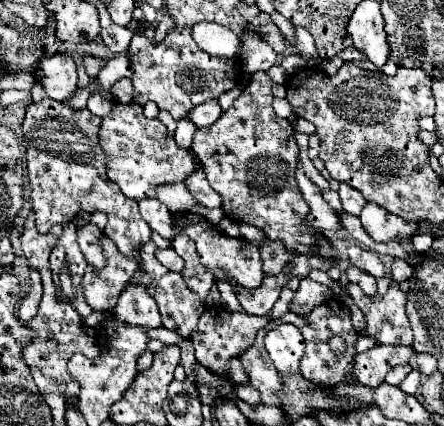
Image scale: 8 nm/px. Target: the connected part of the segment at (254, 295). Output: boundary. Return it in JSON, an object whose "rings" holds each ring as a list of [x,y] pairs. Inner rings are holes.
{"rings":[[[282,269],[278,275],[266,275],[262,279],[262,285],[258,289],[242,289],[238,287],[238,299],[240,299],[240,305],[244,309],[248,309],[248,313],[254,313],[254,315],[266,315],[270,313],[272,305],[276,303],[282,287],[290,281],[290,277],[282,277],[286,269]]]}

